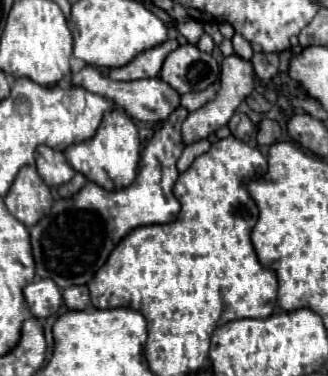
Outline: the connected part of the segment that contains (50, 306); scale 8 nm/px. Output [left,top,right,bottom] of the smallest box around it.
[23,279,61,319]

